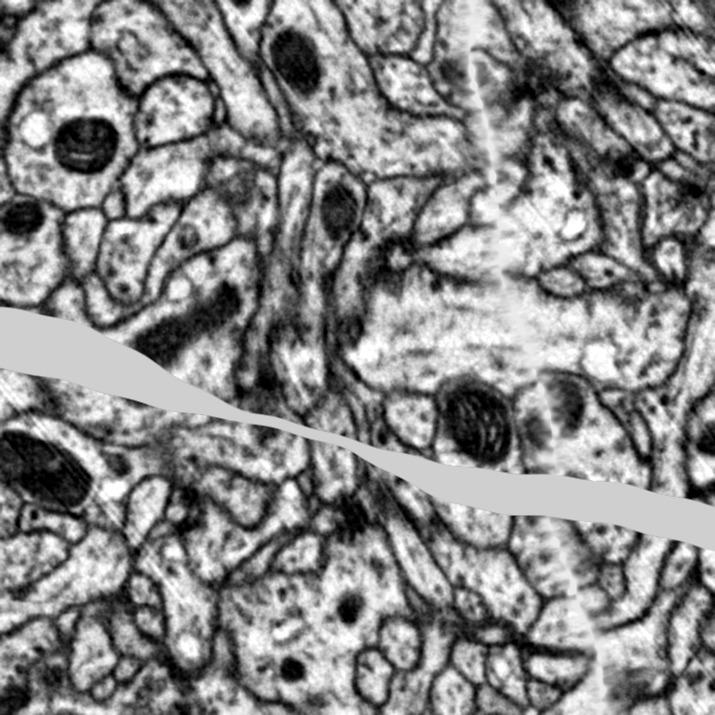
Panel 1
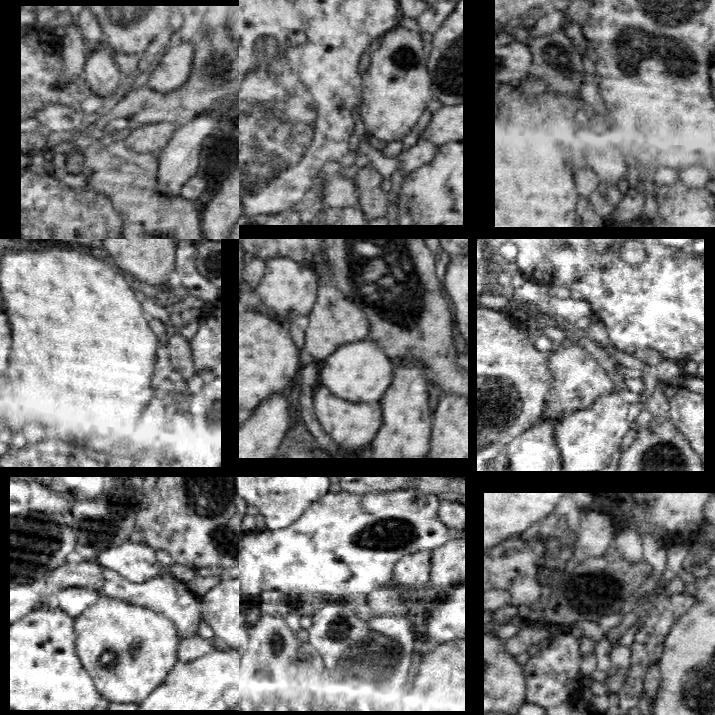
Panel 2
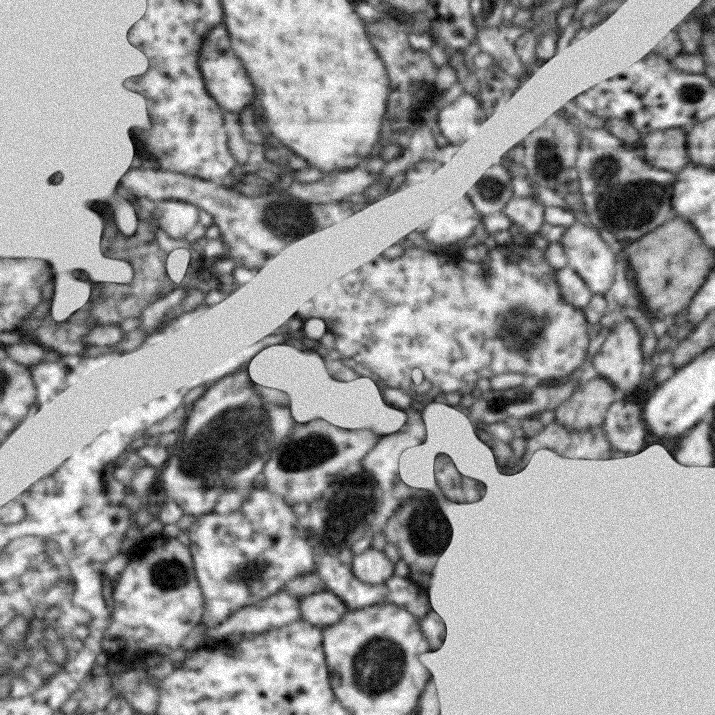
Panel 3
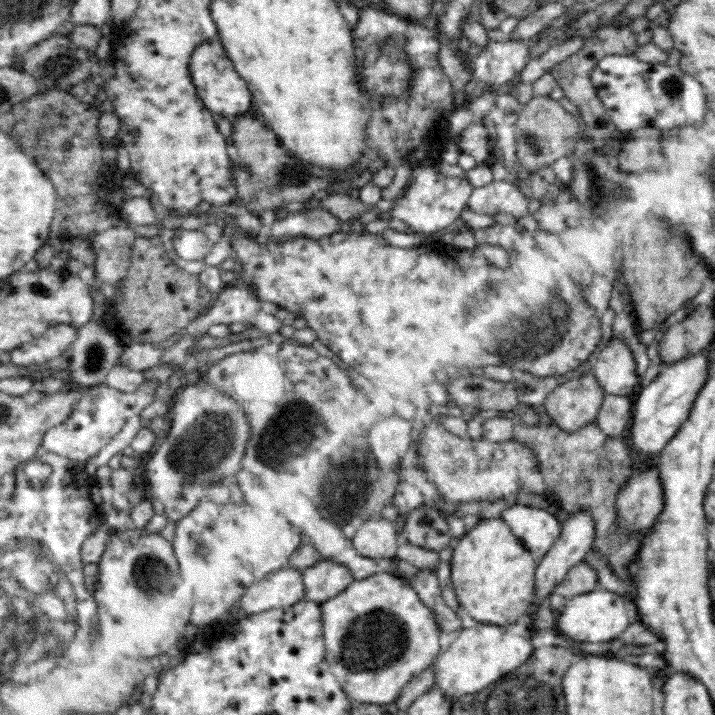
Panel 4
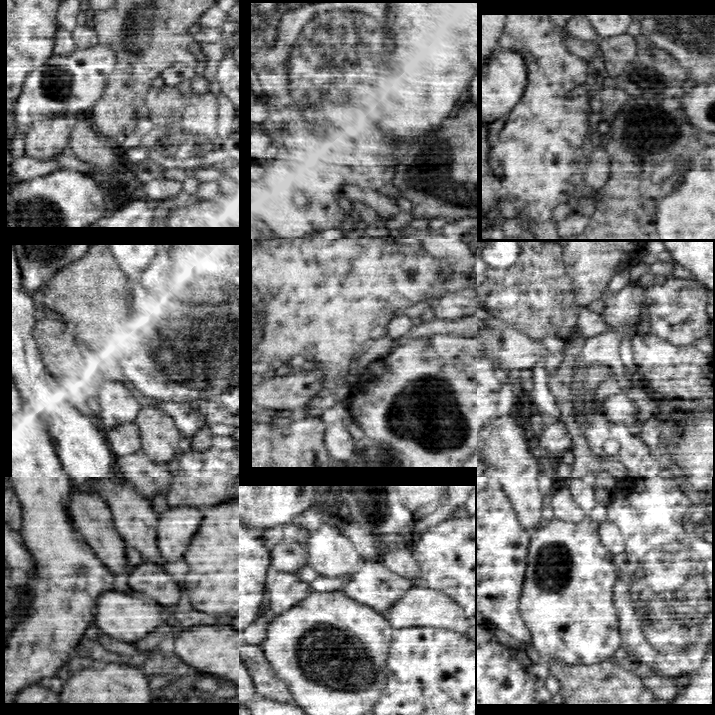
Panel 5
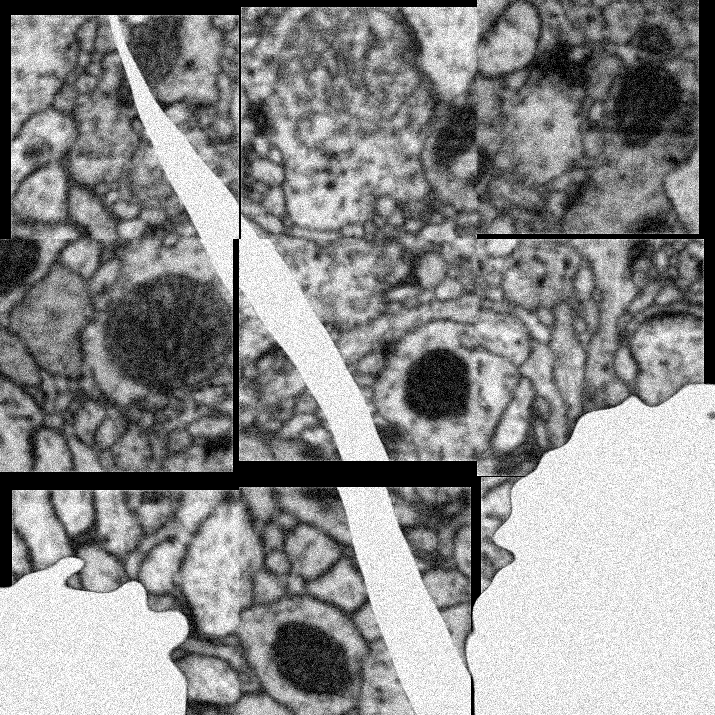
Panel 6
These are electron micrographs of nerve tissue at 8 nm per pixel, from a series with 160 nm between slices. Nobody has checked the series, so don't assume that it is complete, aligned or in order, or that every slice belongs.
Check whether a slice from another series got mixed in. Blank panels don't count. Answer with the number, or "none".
1

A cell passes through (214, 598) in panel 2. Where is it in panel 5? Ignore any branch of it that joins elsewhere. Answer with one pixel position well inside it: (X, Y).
(230, 557)

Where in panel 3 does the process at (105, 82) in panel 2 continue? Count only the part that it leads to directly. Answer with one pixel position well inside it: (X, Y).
(575, 292)

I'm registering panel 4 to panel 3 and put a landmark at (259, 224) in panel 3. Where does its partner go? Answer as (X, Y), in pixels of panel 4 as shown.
(269, 250)

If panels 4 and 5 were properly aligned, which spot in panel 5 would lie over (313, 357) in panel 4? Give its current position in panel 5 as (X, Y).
(402, 347)

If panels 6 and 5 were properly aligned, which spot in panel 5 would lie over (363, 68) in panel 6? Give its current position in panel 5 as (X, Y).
(360, 69)

